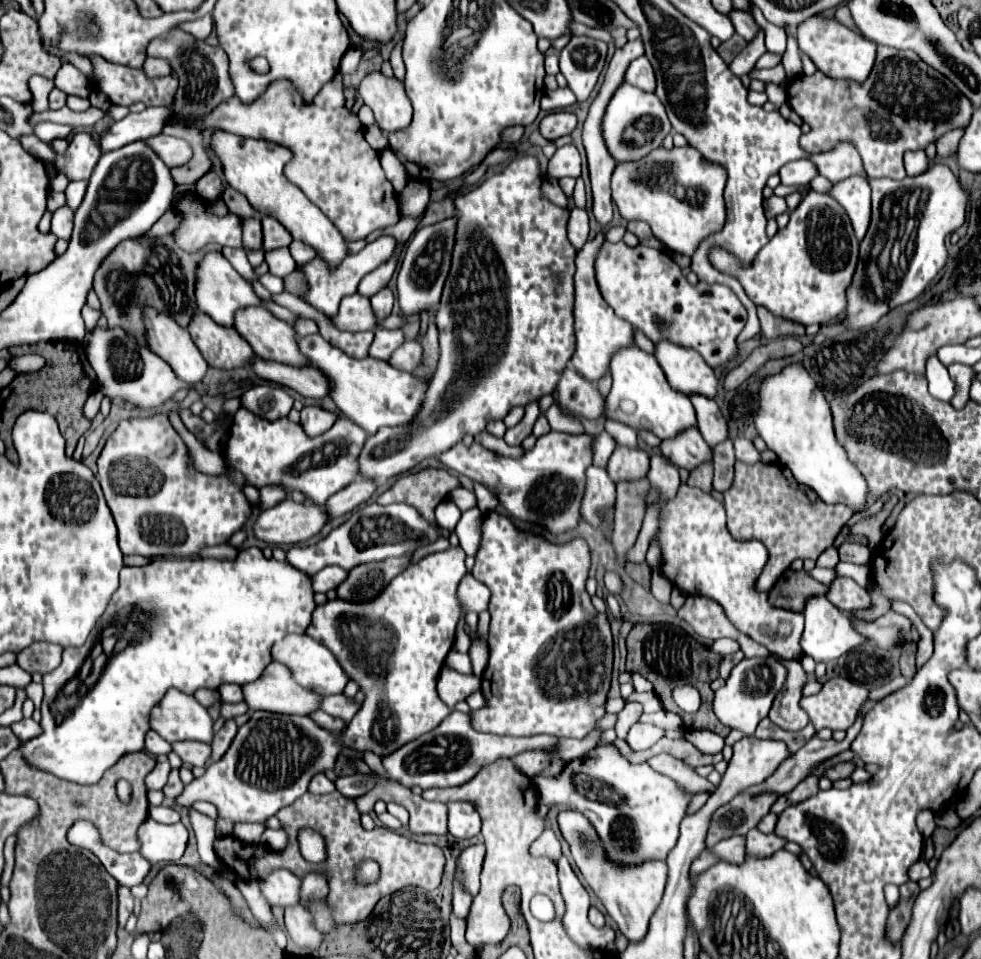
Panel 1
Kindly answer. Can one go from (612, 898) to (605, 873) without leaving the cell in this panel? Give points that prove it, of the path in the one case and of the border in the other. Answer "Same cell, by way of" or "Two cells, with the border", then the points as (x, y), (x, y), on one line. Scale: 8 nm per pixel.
Same cell, by way of (611, 885)

